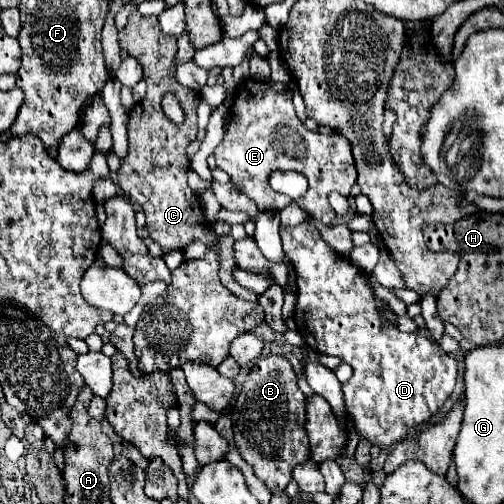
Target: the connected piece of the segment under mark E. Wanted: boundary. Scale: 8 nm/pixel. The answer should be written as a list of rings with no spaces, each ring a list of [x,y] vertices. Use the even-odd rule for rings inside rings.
[[[253,78],[237,86],[225,138],[215,148],[213,156],[217,166],[225,170],[237,186],[241,186],[243,194],[247,194],[259,210],[280,211],[292,202],[290,197],[275,192],[269,186],[271,172],[301,172],[309,180],[309,190],[297,200],[297,204],[323,224],[331,224],[337,216],[327,200],[329,192],[337,190],[349,198],[357,180],[351,146],[341,134],[321,136],[319,132],[309,132],[297,118],[293,96],[289,92],[275,92],[267,82],[257,82]]]

